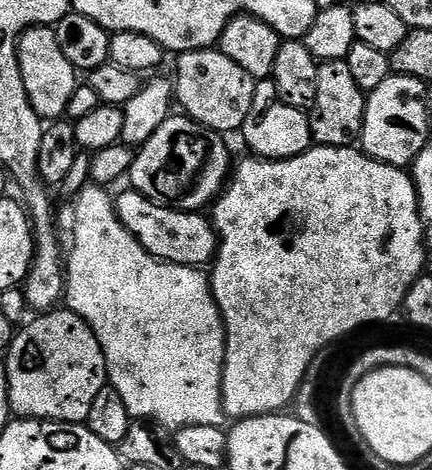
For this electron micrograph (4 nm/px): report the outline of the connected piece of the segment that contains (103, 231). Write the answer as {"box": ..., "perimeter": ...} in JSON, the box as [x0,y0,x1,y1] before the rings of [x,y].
{"box":[65,184,227,432],"perimeter":[[[88,184],[79,194],[74,195],[73,202],[75,223],[71,226],[71,250],[69,246],[69,253],[65,258],[65,306],[85,319],[97,336],[107,361],[109,384],[121,395],[121,400],[125,400],[125,408],[129,408],[132,419],[156,422],[172,432],[184,430],[187,426],[223,426],[223,361],[227,351],[227,329],[223,326],[223,317],[211,291],[210,277],[194,266],[182,266],[154,258],[129,232],[129,228],[121,224],[115,211],[115,199],[107,194],[104,187]]]}

